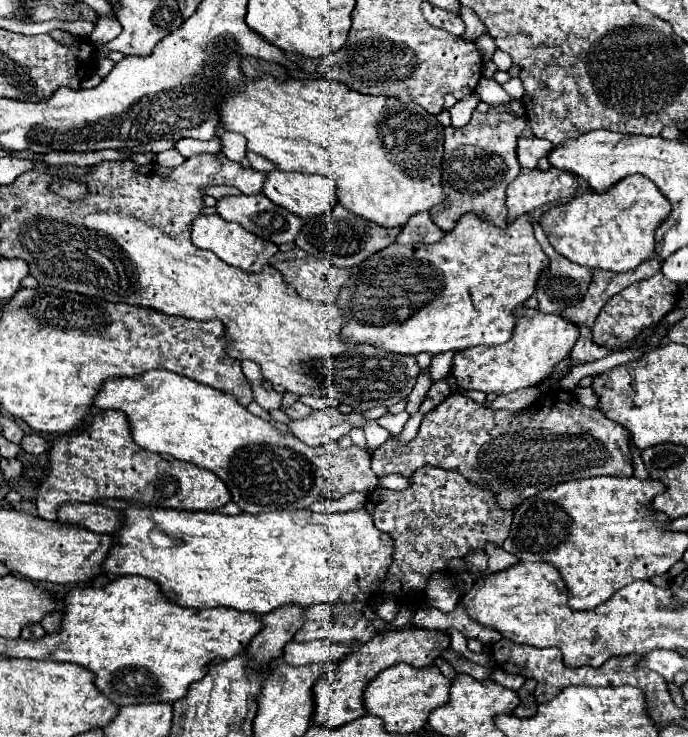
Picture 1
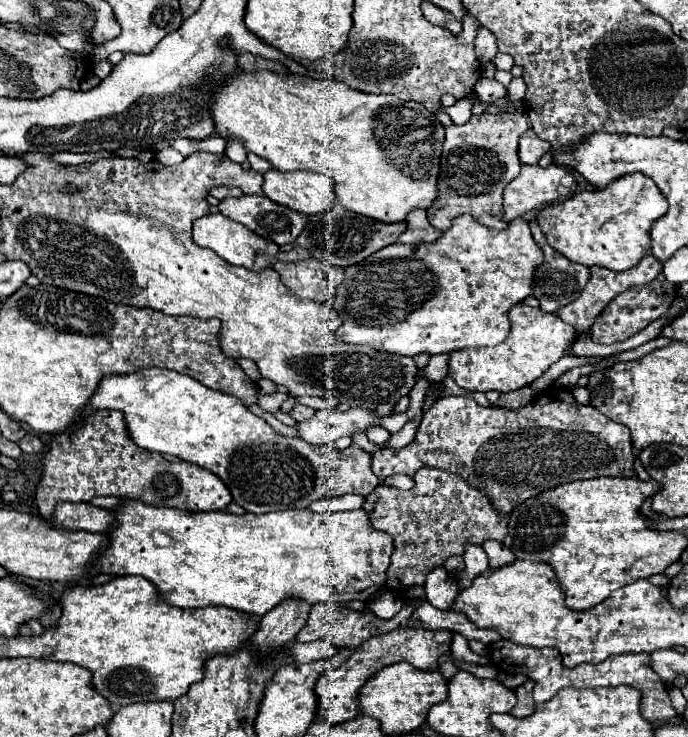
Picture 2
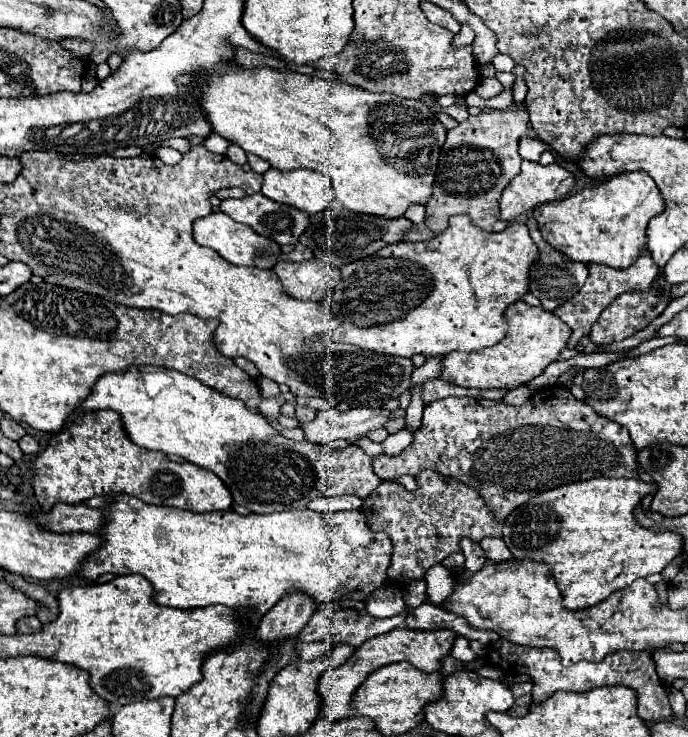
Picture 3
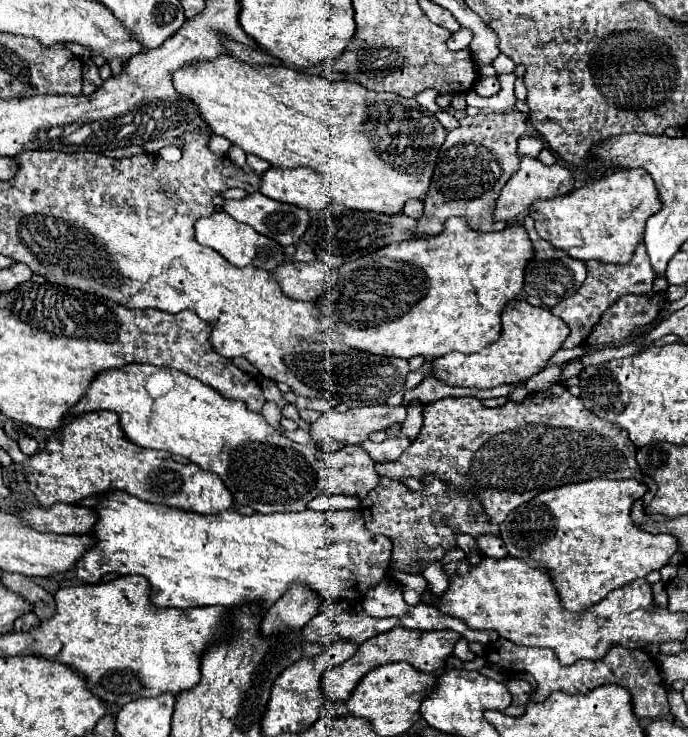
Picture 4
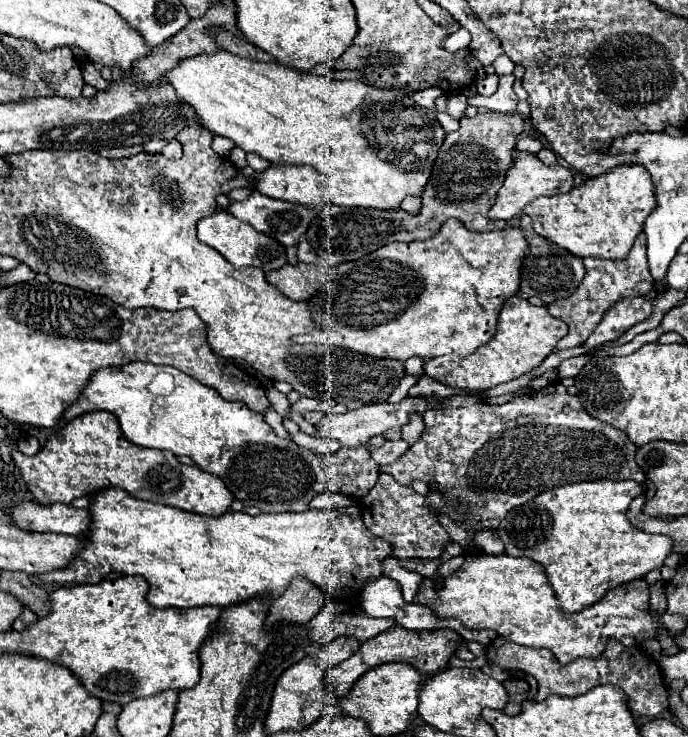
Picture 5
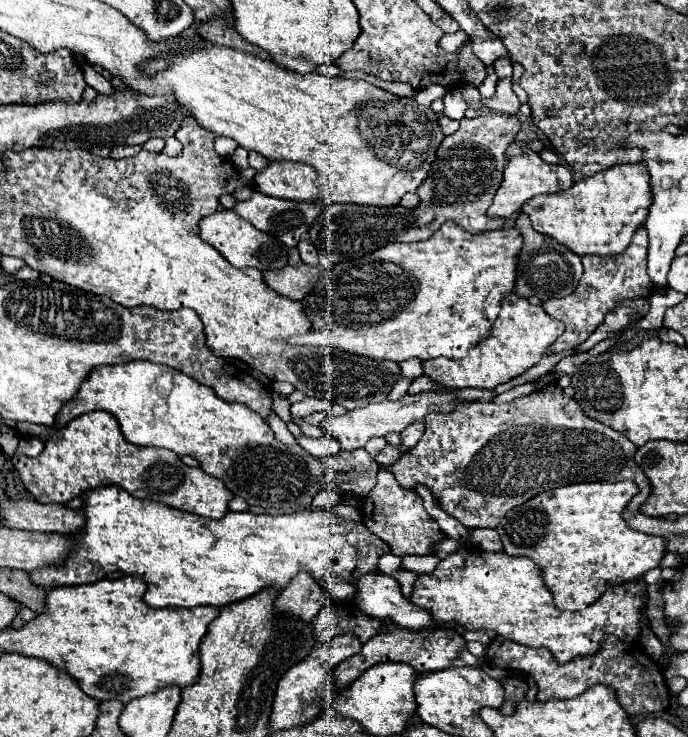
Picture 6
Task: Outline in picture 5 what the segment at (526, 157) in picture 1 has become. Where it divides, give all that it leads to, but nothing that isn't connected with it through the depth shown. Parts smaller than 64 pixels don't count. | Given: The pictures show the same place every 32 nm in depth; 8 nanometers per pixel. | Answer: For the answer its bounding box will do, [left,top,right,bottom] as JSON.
[516,138,542,154]

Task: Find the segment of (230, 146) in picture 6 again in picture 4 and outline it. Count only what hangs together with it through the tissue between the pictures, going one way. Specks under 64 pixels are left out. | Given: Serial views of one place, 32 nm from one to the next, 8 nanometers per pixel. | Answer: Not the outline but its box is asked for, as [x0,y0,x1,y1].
[210,134,232,156]

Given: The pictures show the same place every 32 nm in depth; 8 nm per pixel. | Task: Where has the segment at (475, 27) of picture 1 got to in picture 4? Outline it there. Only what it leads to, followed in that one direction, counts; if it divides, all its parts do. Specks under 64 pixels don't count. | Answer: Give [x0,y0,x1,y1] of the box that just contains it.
[448,28,472,50]

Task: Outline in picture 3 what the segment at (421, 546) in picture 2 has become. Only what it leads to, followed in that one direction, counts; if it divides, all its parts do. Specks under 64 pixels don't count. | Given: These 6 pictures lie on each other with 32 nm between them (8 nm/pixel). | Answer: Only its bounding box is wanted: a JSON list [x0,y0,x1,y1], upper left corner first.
[362,472,502,588]

